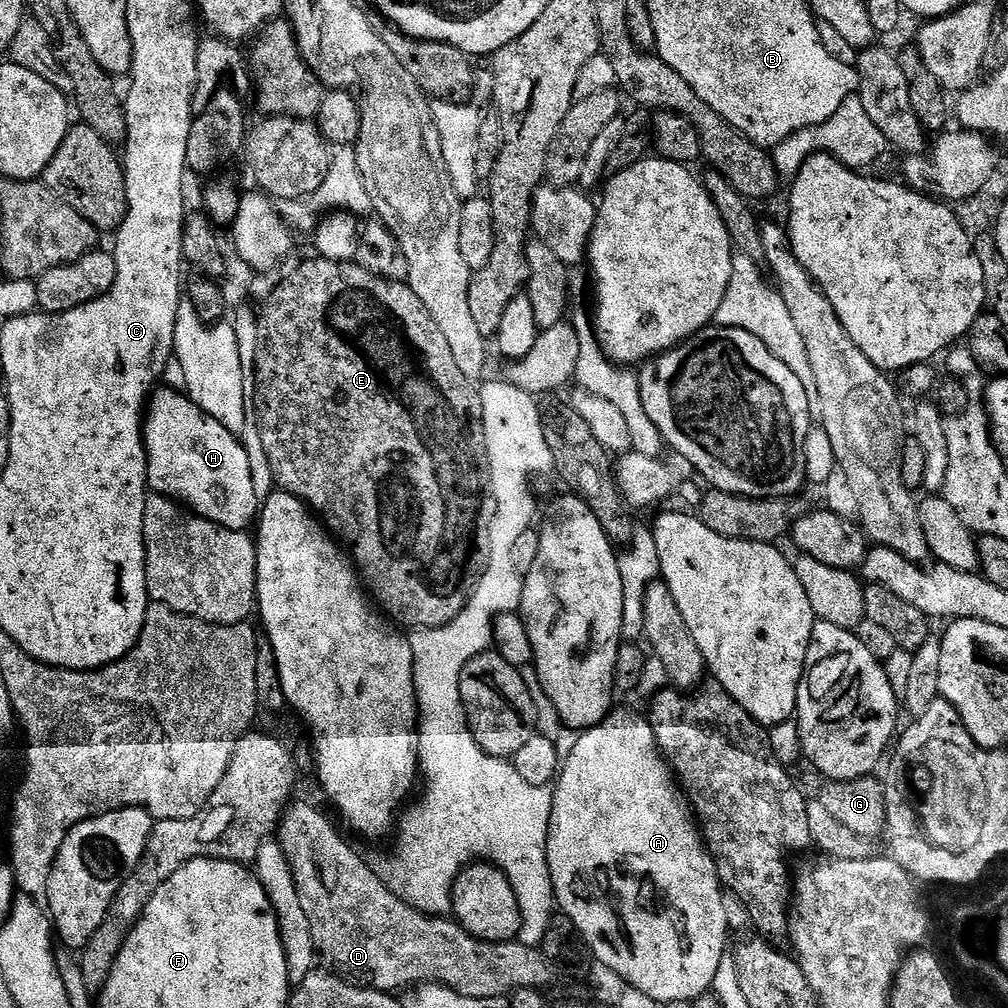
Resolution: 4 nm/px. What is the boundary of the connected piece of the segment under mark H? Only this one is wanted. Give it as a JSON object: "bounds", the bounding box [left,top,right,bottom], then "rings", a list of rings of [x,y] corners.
{"bounds":[143,387,258,532],"rings":[[[157,387],[147,405],[143,422],[144,449],[148,455],[148,486],[155,495],[167,496],[179,502],[185,509],[239,532],[251,529],[258,516],[258,501],[254,494],[254,482],[250,478],[253,457],[248,457],[246,449],[233,432],[226,430],[210,414],[206,414],[183,391]]]}

